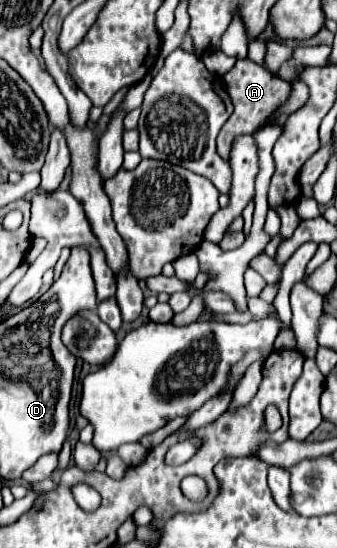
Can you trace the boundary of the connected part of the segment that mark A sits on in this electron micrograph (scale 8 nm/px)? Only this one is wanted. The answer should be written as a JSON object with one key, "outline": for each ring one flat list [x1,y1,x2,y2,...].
{"outline":[[241,59,233,65,231,71,227,71,227,93,235,105,233,115,227,119,227,123,223,125,219,137,217,137,217,151,223,159,229,159,229,149,233,143,233,137,239,137,239,133,243,135,251,135,257,127,265,125,271,117,271,113,289,97,291,85,279,77,273,77,267,69,263,69,261,65,249,61,249,59]]}

